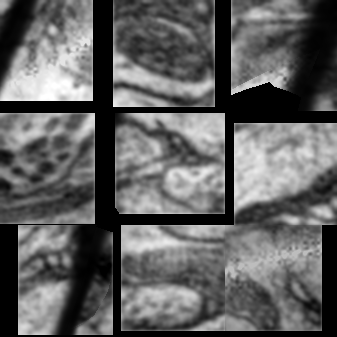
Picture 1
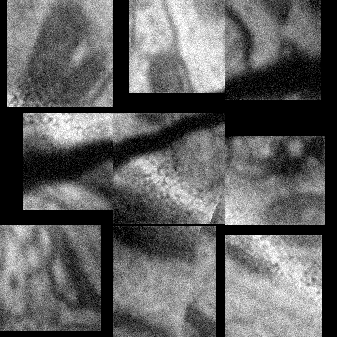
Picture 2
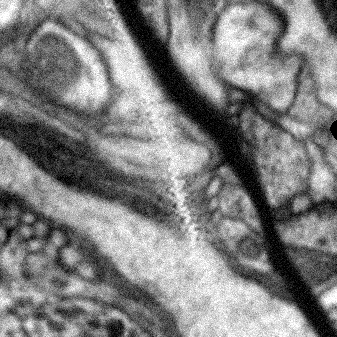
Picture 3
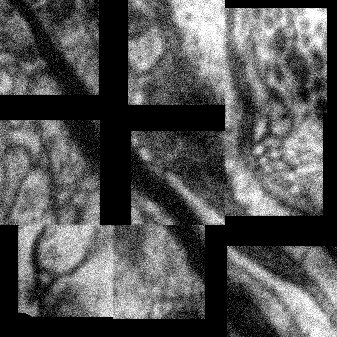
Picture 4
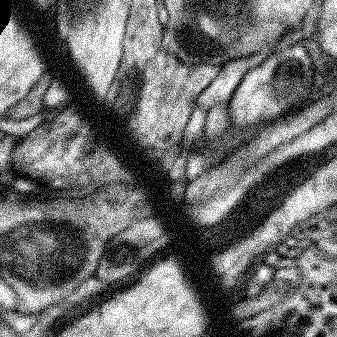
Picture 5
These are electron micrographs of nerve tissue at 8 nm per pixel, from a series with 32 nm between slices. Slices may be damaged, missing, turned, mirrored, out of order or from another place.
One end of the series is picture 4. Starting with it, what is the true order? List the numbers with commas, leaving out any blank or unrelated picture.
4, 5, 2, 3, 1

